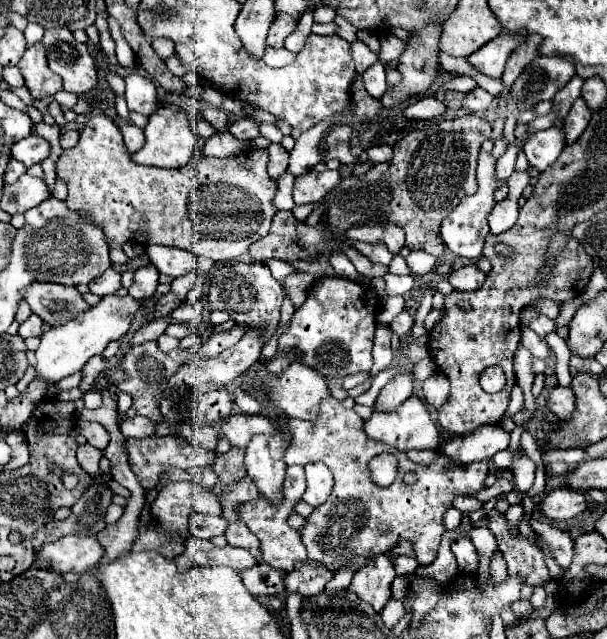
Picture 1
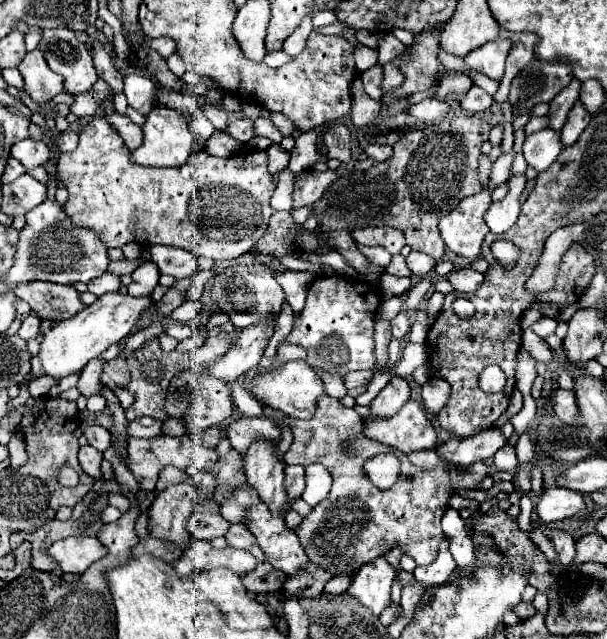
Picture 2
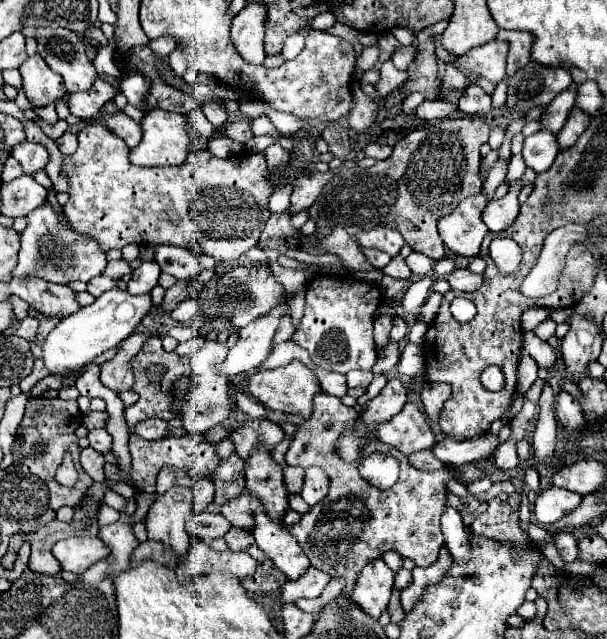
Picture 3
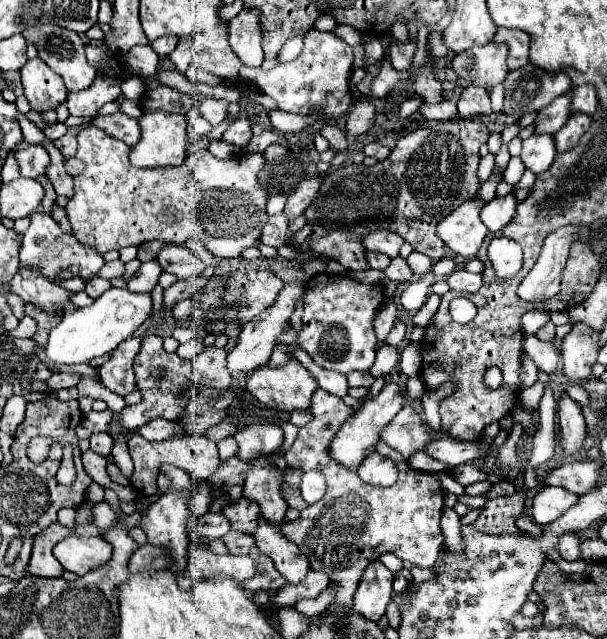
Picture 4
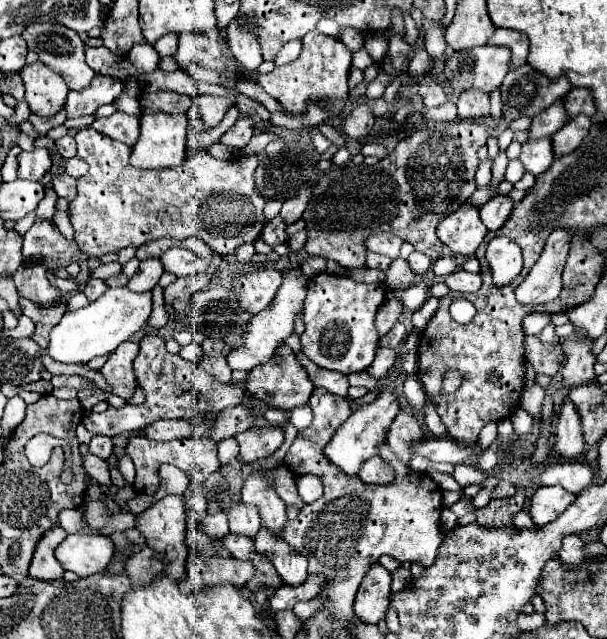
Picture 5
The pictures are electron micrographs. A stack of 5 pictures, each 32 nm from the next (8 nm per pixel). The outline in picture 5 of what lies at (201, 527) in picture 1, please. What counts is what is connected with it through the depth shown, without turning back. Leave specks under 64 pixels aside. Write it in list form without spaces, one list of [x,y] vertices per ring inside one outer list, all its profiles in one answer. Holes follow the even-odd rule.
[[[218,512],[218,514],[208,514],[204,520],[202,520],[202,532],[208,534],[208,536],[218,536],[218,538],[224,538],[228,534],[228,518],[224,512]]]

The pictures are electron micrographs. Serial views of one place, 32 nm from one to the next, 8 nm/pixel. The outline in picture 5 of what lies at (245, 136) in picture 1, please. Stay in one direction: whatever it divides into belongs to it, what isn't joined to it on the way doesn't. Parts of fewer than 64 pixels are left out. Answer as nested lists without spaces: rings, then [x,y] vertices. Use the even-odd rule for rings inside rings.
[[[238,118],[236,124],[220,138],[222,144],[232,148],[244,148],[254,134],[254,124],[250,118]]]

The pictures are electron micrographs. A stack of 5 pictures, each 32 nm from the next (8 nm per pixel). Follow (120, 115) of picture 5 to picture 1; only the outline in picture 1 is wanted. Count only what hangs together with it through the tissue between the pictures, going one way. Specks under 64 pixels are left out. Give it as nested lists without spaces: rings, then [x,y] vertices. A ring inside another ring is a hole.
[[[114,116],[114,118],[116,118],[116,124],[120,124],[120,130],[124,134],[124,144],[128,148],[128,152],[134,154],[136,150],[140,150],[144,146],[144,132],[140,128],[136,128],[136,126],[126,124],[120,116]]]

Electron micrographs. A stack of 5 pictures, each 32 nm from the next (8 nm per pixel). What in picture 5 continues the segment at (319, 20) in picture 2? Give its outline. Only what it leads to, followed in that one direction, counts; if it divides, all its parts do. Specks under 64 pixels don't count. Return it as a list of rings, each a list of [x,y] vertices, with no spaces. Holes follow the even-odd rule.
[[[322,18],[322,20],[316,24],[316,28],[318,28],[322,34],[328,34],[328,36],[338,36],[338,30],[340,30],[340,26],[338,26],[334,20],[330,20],[330,18]]]

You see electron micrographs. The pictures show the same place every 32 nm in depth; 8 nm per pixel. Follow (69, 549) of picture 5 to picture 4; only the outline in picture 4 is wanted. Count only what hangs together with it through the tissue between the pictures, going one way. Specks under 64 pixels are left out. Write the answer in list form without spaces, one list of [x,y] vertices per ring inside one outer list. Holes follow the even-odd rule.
[[[68,536],[54,546],[54,556],[64,570],[82,576],[96,564],[108,562],[112,546],[102,536]]]

